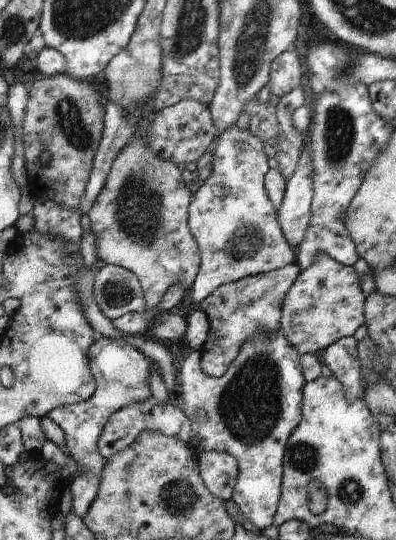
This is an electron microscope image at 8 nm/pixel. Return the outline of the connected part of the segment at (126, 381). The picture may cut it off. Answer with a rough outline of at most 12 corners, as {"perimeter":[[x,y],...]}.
{"perimeter":[[124,338],[89,347],[96,384],[47,415],[80,467],[68,486],[82,519],[107,459],[97,448],[115,411],[152,397],[153,361]]}

